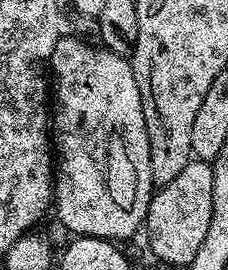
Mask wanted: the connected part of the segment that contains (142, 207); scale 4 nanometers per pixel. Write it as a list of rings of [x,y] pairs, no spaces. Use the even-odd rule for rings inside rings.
[[[59,38],[58,43],[52,49],[52,57],[50,58],[48,67],[52,72],[52,83],[58,86],[58,112],[52,115],[52,147],[56,152],[56,174],[52,179],[54,189],[53,206],[58,207],[58,219],[67,227],[68,230],[74,231],[75,236],[87,235],[88,237],[96,237],[97,239],[108,239],[111,241],[119,241],[118,239],[130,239],[134,234],[139,234],[140,228],[146,222],[146,214],[148,213],[148,205],[150,204],[151,192],[149,190],[142,191],[142,183],[138,180],[138,167],[134,164],[134,159],[130,156],[130,147],[126,142],[129,139],[138,139],[138,155],[142,161],[149,160],[150,146],[148,145],[148,133],[144,125],[144,109],[140,101],[140,89],[136,85],[136,77],[134,70],[130,68],[130,61],[127,56],[112,53],[101,45],[93,47],[90,43],[85,43],[82,39],[66,39]]]

